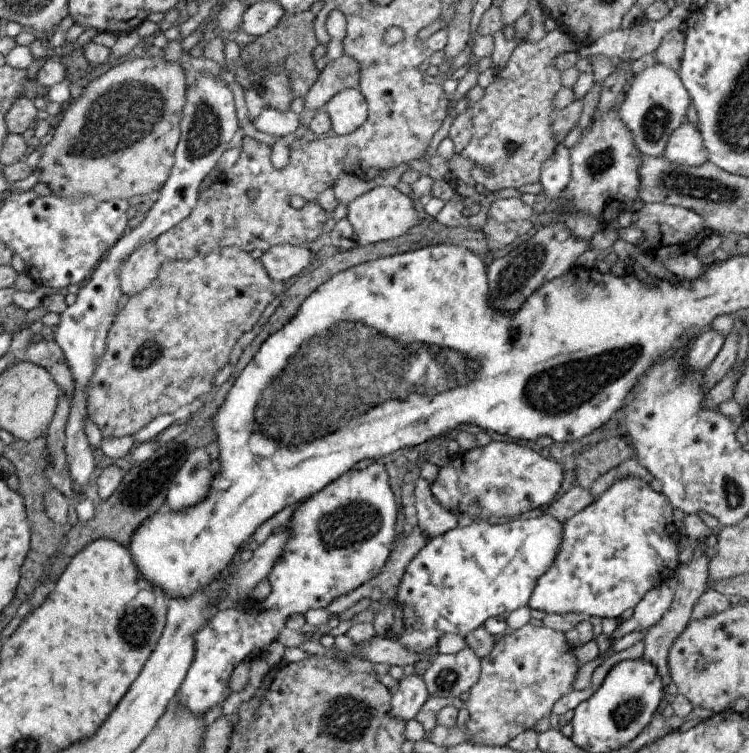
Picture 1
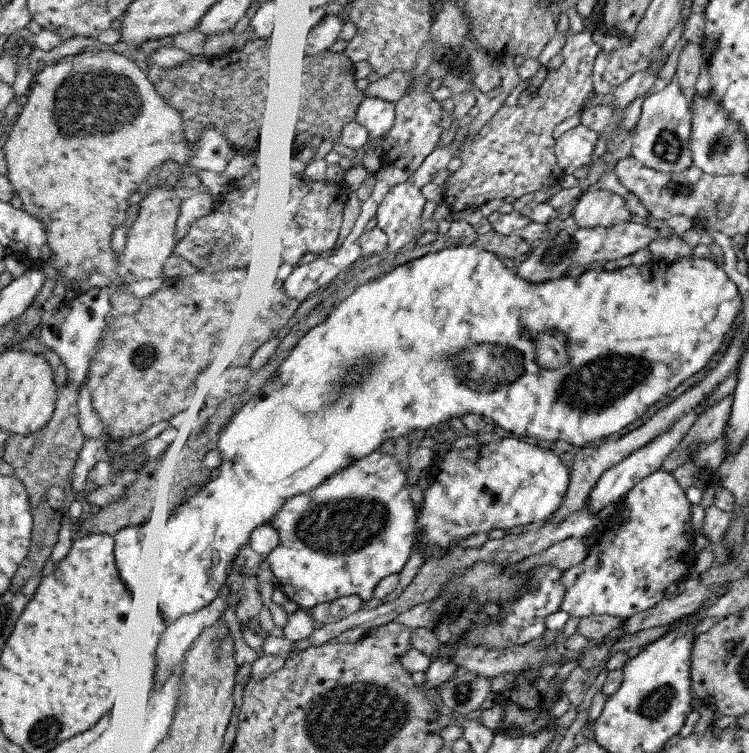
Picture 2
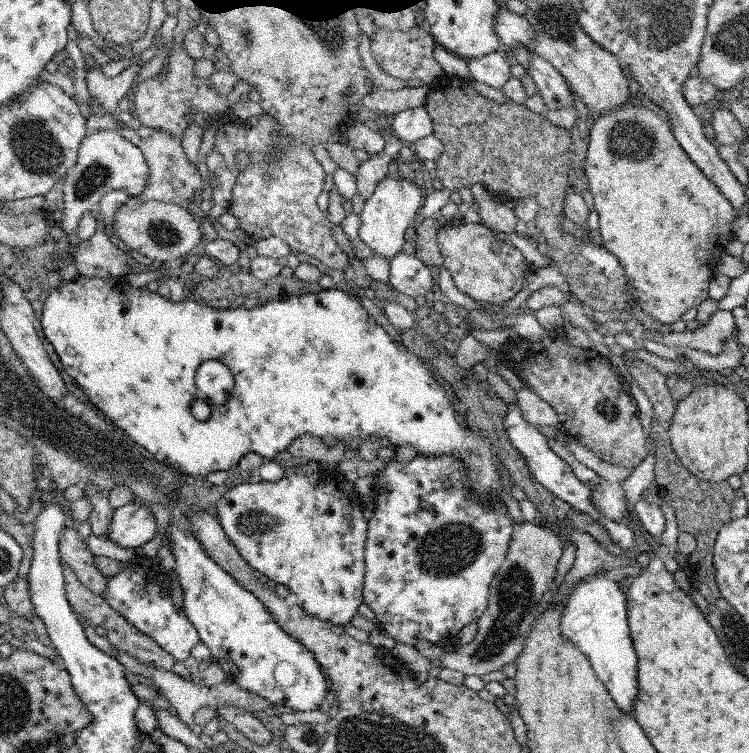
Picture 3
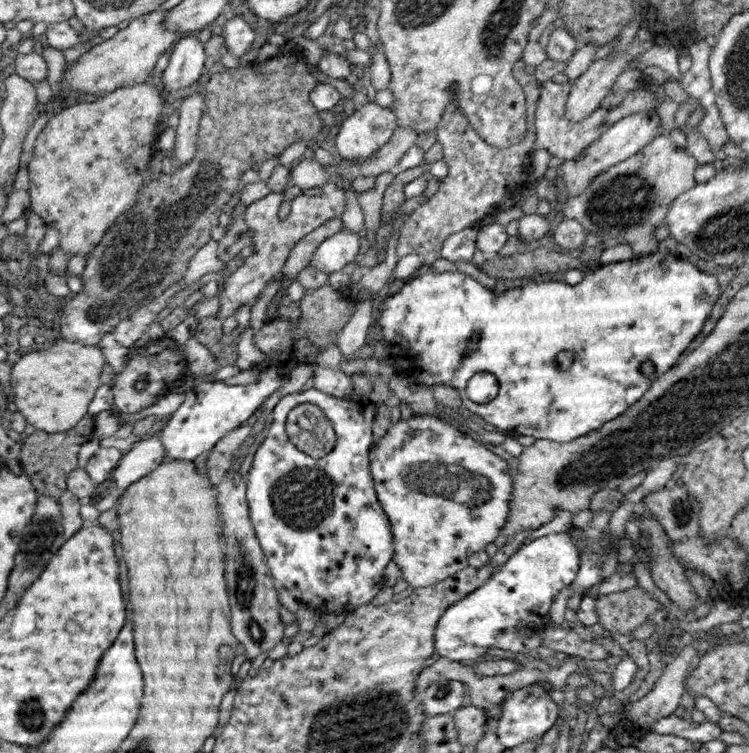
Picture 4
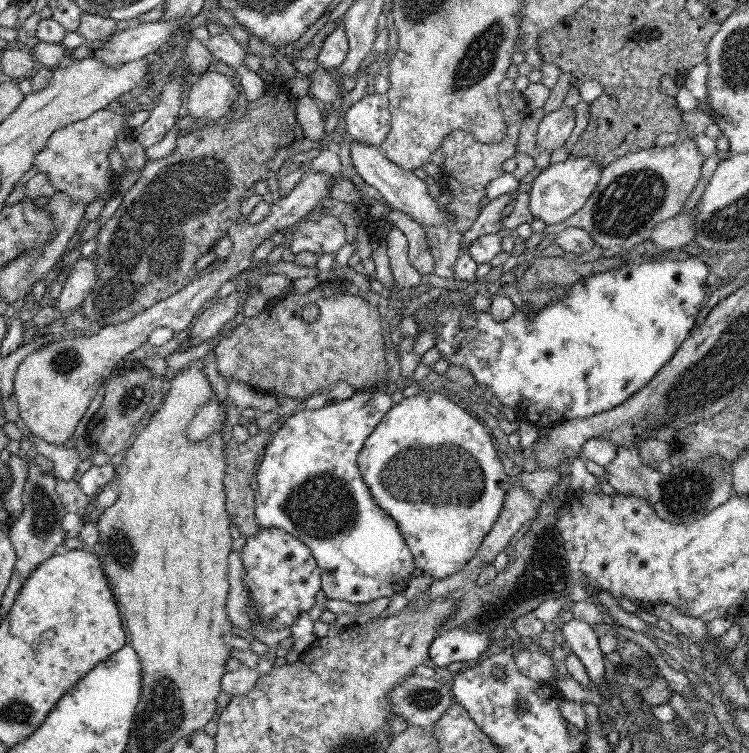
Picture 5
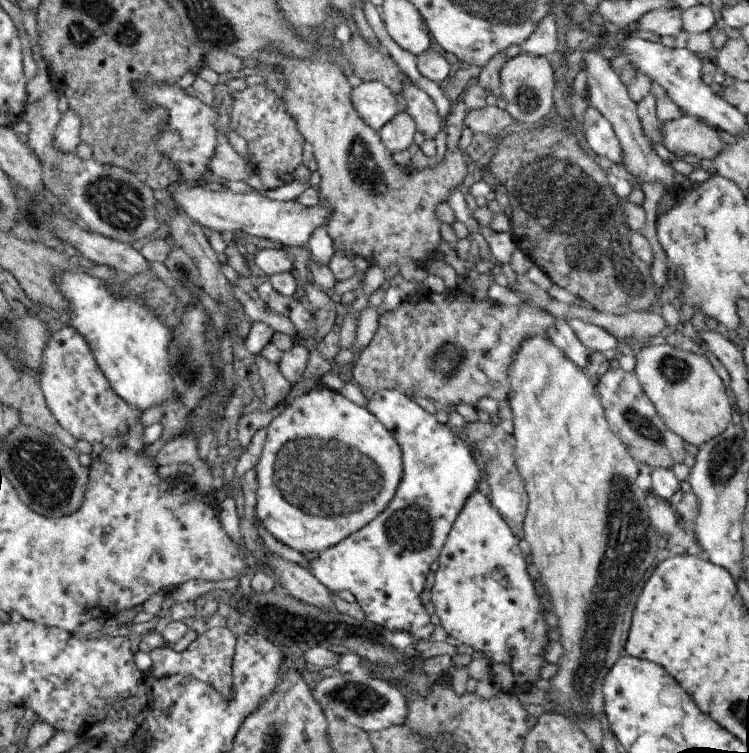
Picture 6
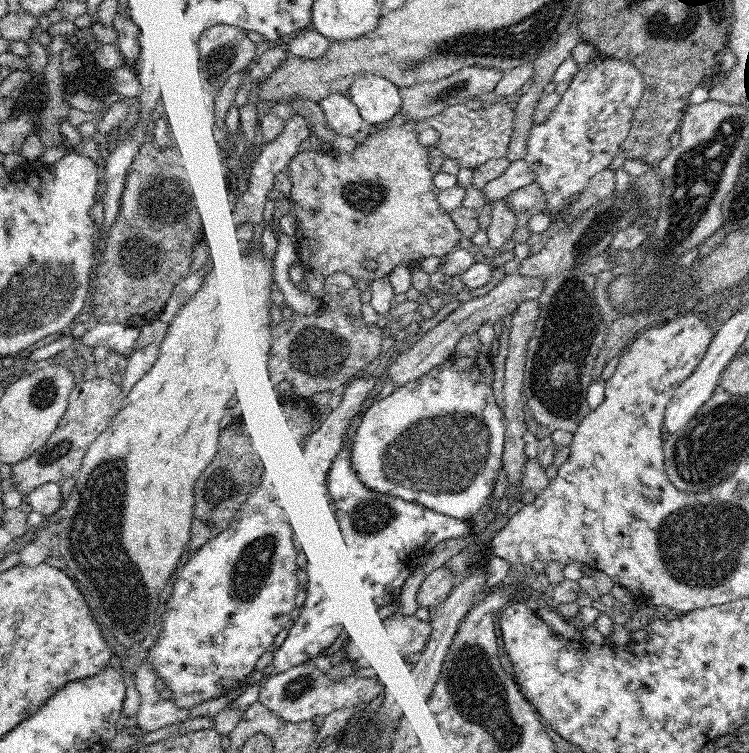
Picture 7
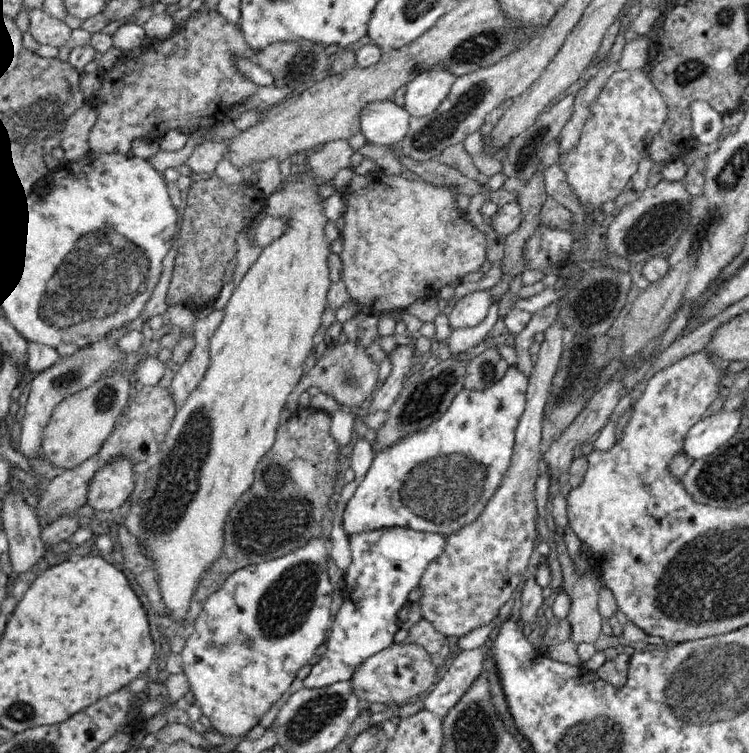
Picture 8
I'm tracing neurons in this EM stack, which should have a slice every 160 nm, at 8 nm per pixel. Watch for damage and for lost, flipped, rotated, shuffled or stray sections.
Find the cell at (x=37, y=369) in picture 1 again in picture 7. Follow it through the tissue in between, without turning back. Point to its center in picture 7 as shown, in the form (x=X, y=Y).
(x=30, y=409)

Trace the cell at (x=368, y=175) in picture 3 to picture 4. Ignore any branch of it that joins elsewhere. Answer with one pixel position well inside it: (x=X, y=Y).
(x=370, y=202)

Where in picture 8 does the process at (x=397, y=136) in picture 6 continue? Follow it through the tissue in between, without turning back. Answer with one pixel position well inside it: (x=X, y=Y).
(x=384, y=122)

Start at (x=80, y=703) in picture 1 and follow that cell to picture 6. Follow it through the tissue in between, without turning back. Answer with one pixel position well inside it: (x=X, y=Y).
(x=691, y=620)

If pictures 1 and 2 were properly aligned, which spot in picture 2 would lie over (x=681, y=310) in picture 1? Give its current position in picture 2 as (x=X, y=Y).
(x=700, y=324)

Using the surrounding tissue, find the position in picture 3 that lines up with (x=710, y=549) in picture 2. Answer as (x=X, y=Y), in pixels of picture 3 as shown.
(x=68, y=580)

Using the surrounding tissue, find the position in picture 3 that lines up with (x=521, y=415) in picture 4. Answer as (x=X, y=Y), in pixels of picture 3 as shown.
(x=224, y=445)

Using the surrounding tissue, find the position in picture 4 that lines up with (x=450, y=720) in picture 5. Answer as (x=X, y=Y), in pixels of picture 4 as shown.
(x=456, y=710)

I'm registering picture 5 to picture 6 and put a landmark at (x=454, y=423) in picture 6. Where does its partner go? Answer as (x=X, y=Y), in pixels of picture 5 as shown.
(x=294, y=423)

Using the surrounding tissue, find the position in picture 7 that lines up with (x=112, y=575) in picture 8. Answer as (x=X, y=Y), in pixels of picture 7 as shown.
(x=55, y=579)

